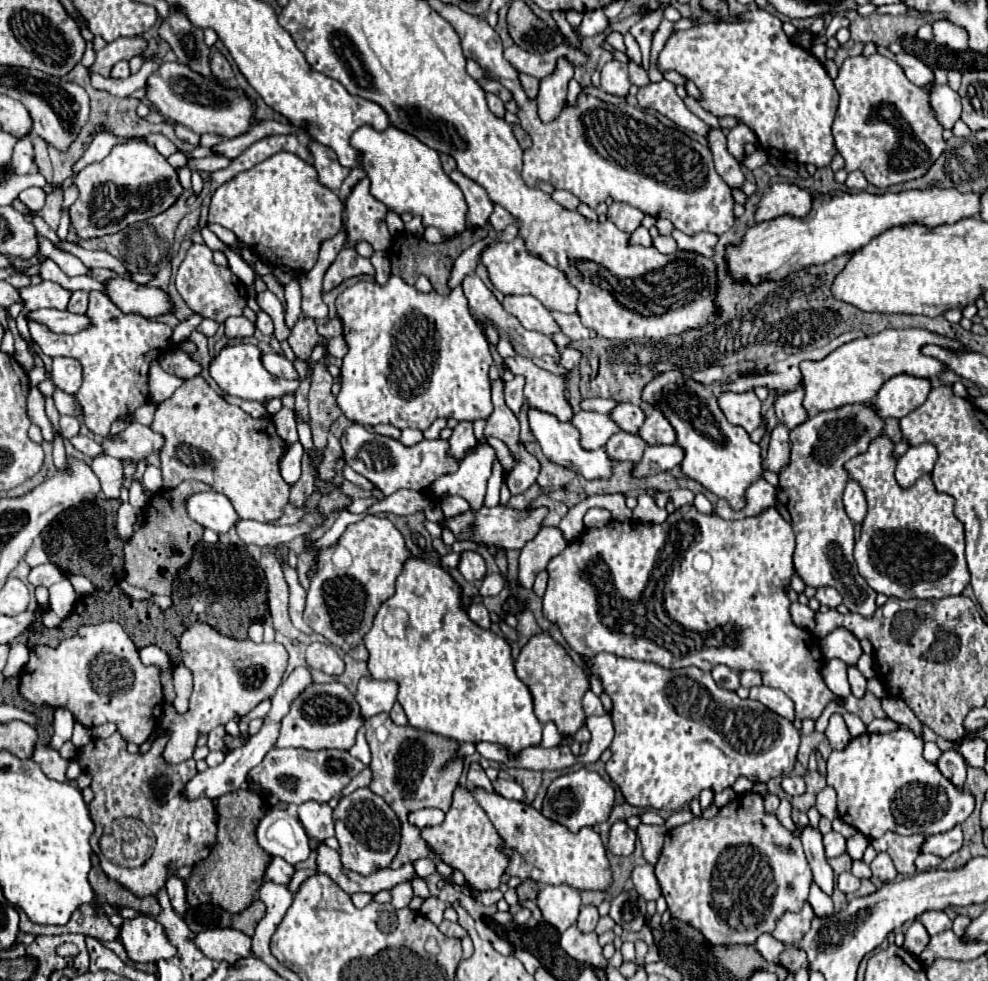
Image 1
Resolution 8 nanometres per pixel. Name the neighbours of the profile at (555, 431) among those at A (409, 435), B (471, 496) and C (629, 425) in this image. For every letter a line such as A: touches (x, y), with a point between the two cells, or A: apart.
A: apart
B: apart
C: apart

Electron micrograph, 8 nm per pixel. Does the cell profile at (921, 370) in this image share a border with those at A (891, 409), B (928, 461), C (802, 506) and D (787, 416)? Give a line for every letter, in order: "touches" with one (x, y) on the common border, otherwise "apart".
A: touches (899, 374)
B: apart
C: touches (840, 406)
D: touches (802, 400)

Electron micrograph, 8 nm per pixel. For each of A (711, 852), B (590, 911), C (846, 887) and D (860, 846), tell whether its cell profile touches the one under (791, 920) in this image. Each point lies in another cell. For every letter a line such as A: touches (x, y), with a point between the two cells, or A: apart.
A: touches (785, 911)
B: apart
C: apart
D: apart

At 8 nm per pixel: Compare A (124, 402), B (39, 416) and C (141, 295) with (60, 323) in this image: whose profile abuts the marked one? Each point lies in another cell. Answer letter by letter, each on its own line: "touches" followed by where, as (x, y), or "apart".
A: touches (62, 333)
B: apart
C: apart

